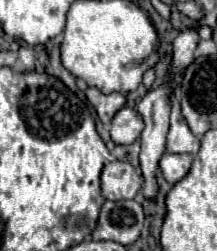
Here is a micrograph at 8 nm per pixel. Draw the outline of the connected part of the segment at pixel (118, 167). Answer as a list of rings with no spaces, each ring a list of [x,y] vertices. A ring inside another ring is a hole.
[[[108,160],[104,164],[100,182],[102,182],[102,196],[106,200],[130,200],[140,190],[142,176],[128,162]]]

